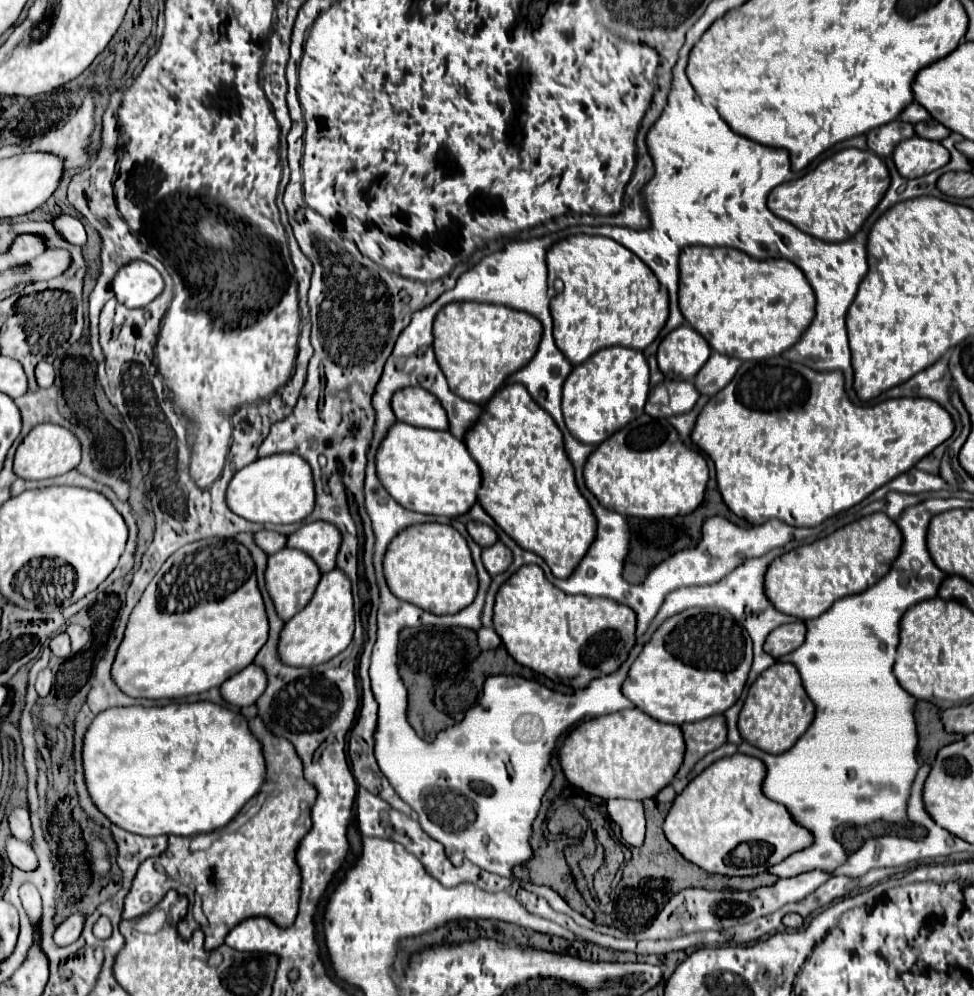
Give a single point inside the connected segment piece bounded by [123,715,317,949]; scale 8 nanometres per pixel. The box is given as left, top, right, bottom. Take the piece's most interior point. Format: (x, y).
(234, 885)

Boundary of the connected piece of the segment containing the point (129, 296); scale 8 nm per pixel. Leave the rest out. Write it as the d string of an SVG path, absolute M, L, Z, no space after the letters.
M133 261L125 265L113 281L117 301L129 309L141 309L143 305L149 305L155 301L155 297L159 297L159 293L163 293L163 289L165 281L161 273L145 261Z

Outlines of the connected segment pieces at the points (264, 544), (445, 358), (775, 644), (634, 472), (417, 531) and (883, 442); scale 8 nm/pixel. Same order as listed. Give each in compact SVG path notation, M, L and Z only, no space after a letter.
M259 531L255 533L255 541L269 555L287 547L287 535L277 533L277 531Z
M473 301L445 305L435 317L433 327L435 355L451 391L477 405L489 403L507 377L535 357L543 335L543 325L529 313Z
M793 621L793 623L785 623L781 627L777 627L765 641L765 651L769 655L773 655L775 659L795 651L799 645L803 645L805 641L805 623L803 621Z
M641 415L615 437L603 441L585 463L585 483L603 507L643 519L693 513L709 481L709 465L701 453L687 447L667 419Z
M423 523L401 531L385 553L385 577L395 597L435 615L455 615L475 601L479 579L465 537L451 525Z
M771 357L771 359L763 359L763 361L743 361L743 365L739 367L733 381L725 389L721 389L717 395L713 395L711 401L705 405L705 409L697 417L691 439L713 459L715 469L717 469L719 491L723 495L723 501L729 505L729 509L735 515L739 515L751 523L757 523L757 525L767 523L769 519L781 519L781 521L785 521L789 525L797 525L797 527L815 527L815 525L823 523L825 519L855 507L865 497L869 497L873 491L877 491L879 487L887 485L889 481L893 481L901 473L915 467L937 445L947 441L953 435L953 431L955 431L953 417L943 407L939 407L937 401L927 401L921 397L901 397L901 399L887 399L883 403L869 405L869 407L855 405L845 393L843 373L839 373L839 371L815 373L813 369L807 369L805 365L795 365L793 361L787 361L783 357Z

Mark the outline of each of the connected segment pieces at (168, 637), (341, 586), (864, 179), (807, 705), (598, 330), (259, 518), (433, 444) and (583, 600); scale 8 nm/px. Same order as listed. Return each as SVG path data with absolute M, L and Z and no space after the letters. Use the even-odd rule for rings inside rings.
M199 539L177 549L147 585L129 617L113 679L131 697L199 695L251 665L267 637L269 619L251 551L235 539Z
M333 569L325 573L317 585L315 597L291 621L285 623L279 639L279 655L283 663L293 667L311 667L333 659L353 641L355 631L355 605L351 581L345 571Z
M843 149L821 161L807 175L775 187L769 193L767 205L777 217L821 241L843 241L851 239L861 229L889 185L891 177L887 165L875 153L867 149Z
M777 661L749 687L749 695L739 715L739 731L745 741L767 753L785 753L809 729L813 719L815 705L803 689L797 667Z
M571 235L559 243L555 243L547 253L547 267L549 267L549 283L553 285L555 279L563 281L563 291L551 295L551 315L553 315L553 335L555 343L563 351L563 355L573 363L581 365L595 351L605 347L621 345L631 349L647 349L661 333L663 325L667 323L667 309L669 297L667 289L659 285L653 271L629 249L619 245L609 237L593 237L593 235Z
M279 453L257 459L235 473L227 487L227 503L233 513L255 523L301 523L315 507L311 467L295 453Z
M397 423L389 429L377 453L377 475L391 497L409 511L427 515L461 517L477 503L481 469L467 451L467 445L449 431L433 431Z
M537 565L521 567L499 589L493 623L509 655L519 665L573 689L585 689L593 679L617 671L635 647L633 609L603 597L565 595L547 581Z

